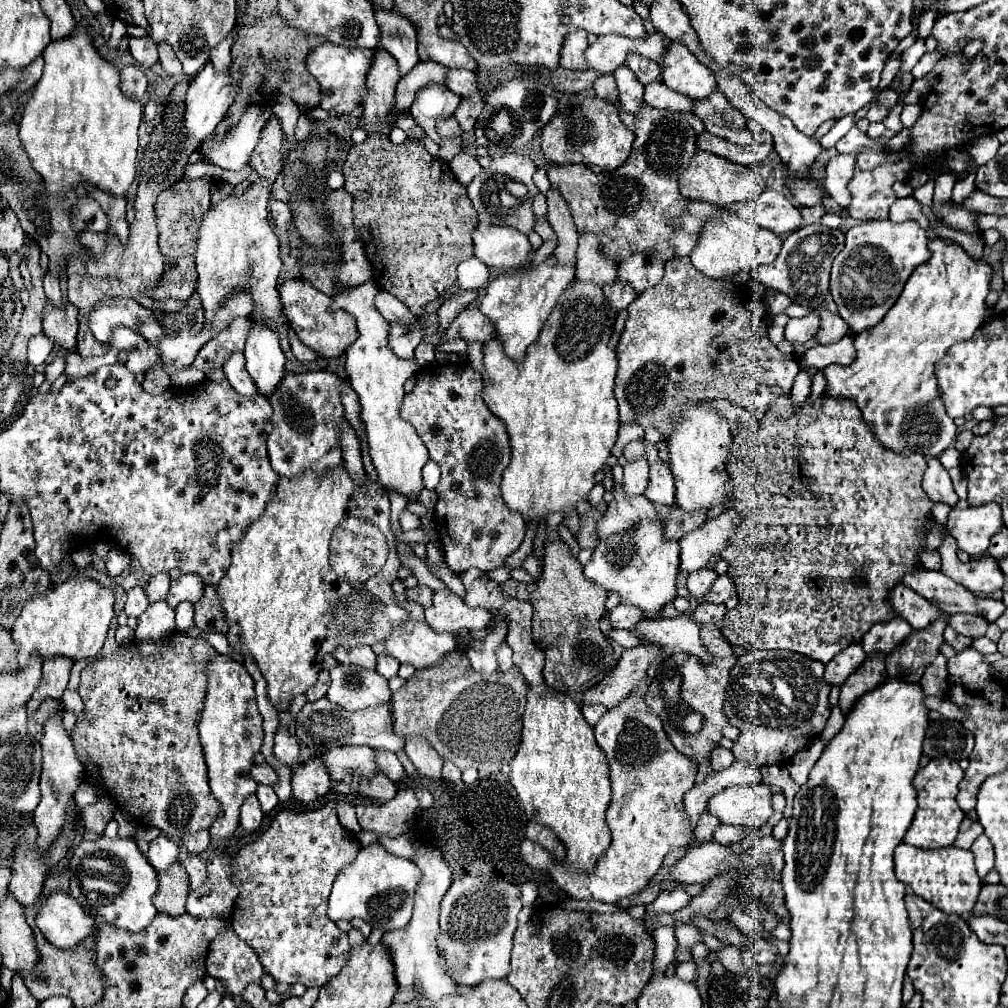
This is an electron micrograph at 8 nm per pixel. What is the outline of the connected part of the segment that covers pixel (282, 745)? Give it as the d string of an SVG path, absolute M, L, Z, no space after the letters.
M276 731L274 755L282 765L288 765L288 767L300 763L300 747L296 737L292 737L290 731Z

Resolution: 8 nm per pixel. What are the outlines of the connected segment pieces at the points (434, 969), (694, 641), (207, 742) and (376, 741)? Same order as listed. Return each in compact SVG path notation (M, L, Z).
M426 845L418 847L414 863L422 871L422 879L418 883L416 897L414 897L414 915L404 931L392 931L386 937L382 937L382 941L390 949L398 987L400 989L416 987L424 993L424 999L438 1001L438 999L444 999L450 995L458 995L458 985L456 985L456 981L452 981L450 973L444 969L444 959L440 955L440 949L436 943L436 939L440 935L438 909L440 909L440 901L442 901L444 893L448 891L448 887L452 883L452 873L450 873L446 861L442 859L442 853L434 847L426 847Z
M690 613L672 619L646 619L640 621L634 631L642 635L646 643L660 645L664 657L684 651L696 655L704 663L712 661L712 655L700 641L700 623L696 623Z
M218 655L208 663L208 693L204 701L204 711L200 719L200 743L206 755L210 789L214 797L220 801L220 813L210 827L212 839L230 837L238 827L240 805L252 793L256 793L258 783L250 777L250 769L254 767L254 755L262 747L264 729L262 715L256 707L254 695L254 679L244 669L242 663L226 655Z
M326 697L314 703L306 703L298 717L296 717L296 737L306 747L314 749L318 755L326 753L330 747L342 747L342 745L368 745L372 749L386 749L392 753L404 751L404 739L400 739L392 731L392 715L390 715L390 703L368 707L358 713L350 713L346 709L340 709L338 705L332 705Z

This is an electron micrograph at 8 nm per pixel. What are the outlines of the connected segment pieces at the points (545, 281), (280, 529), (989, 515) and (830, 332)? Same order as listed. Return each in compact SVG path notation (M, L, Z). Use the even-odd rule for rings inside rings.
M550 257L548 261L540 263L534 269L524 267L514 273L502 273L488 285L486 297L480 303L480 311L492 321L496 339L502 343L504 353L510 359L514 359L516 363L524 359L528 345L532 345L538 339L544 321L552 313L558 297L570 285L574 275L576 275L574 265L560 267L556 265L556 259Z
M342 465L324 477L318 477L312 471L296 479L282 477L264 515L248 527L240 545L232 549L232 565L216 585L220 605L230 625L226 631L228 645L240 655L254 657L260 673L268 683L268 701L276 709L282 703L290 703L296 695L306 693L308 687L316 683L324 655L332 653L336 647L352 649L356 645L374 645L384 641L392 629L408 619L408 611L396 605L392 593L392 581L398 575L400 561L396 557L396 539L390 531L390 501L388 495L382 495L370 479L366 479L366 485L366 491L358 489L350 475L344 473ZM346 517L374 521L374 525L386 535L390 545L390 557L386 561L388 573L384 567L384 571L372 573L372 579L370 575L368 579L352 579L352 575L342 579L336 575L334 567L330 565L330 537L334 527L340 525Z
M996 503L952 509L948 529L958 541L960 551L966 551L970 557L978 557L988 549L990 537L1002 529L1002 511Z
M820 311L820 329L816 333L818 345L830 345L830 341L840 341L846 335L848 325L840 315L832 315L830 311Z

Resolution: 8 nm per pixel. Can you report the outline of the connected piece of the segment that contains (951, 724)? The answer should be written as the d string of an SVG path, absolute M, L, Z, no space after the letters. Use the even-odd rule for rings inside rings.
M940 719L934 721L928 731L922 745L922 753L930 759L936 757L952 757L956 761L966 759L974 749L974 737L968 729L960 725L960 721L948 721Z

